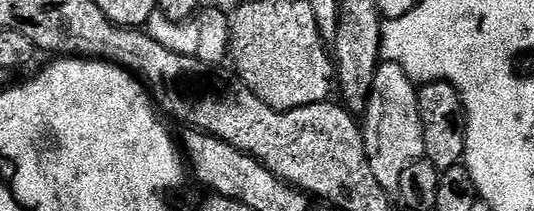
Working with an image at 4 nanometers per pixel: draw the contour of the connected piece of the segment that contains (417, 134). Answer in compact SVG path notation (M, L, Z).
M382 61L378 65L374 72L373 90L363 110L363 133L367 160L379 184L386 188L396 187L405 169L425 153L417 92L418 87L399 64Z

